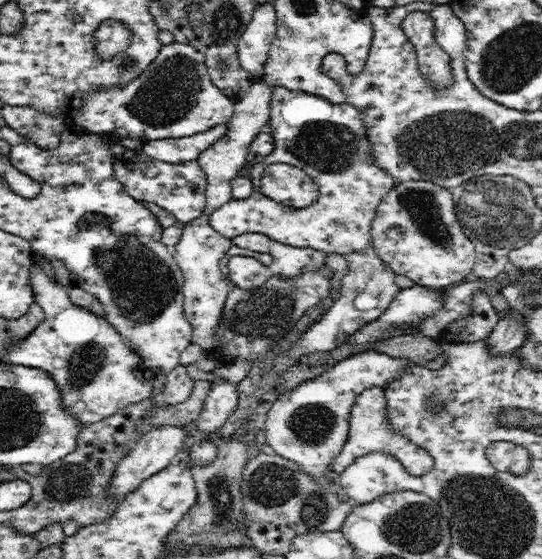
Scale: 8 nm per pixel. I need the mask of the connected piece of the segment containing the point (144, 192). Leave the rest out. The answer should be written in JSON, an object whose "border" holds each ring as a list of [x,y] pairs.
{"border":[[[112,139],[111,144],[118,144],[126,149],[125,153],[115,156],[113,169],[118,181],[136,201],[160,206],[183,224],[204,213],[207,174],[197,160],[170,164],[153,159],[143,151],[144,143],[140,143],[138,139]]]}

